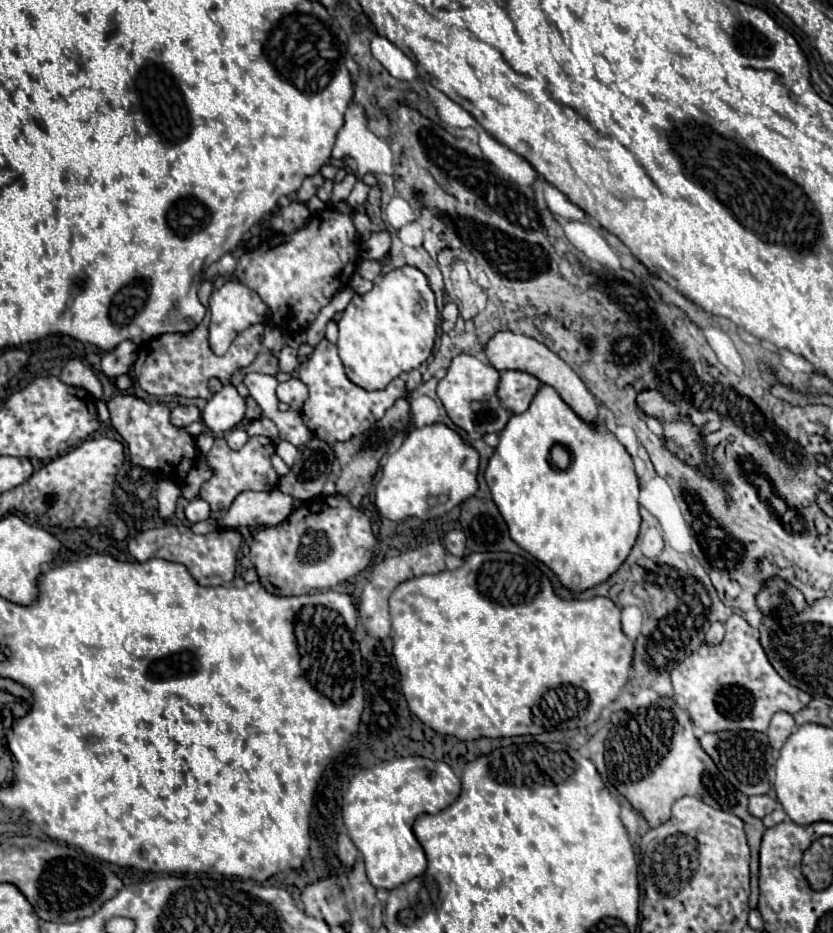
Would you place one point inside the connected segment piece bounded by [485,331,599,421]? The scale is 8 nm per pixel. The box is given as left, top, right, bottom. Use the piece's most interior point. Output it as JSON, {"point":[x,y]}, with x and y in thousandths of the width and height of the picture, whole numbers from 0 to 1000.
{"point":[606,375]}

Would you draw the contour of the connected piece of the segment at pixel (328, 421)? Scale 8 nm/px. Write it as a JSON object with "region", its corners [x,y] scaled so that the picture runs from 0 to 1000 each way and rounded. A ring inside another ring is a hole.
{"region":[[[385,363],[385,368],[378,372],[378,376],[361,387],[357,393],[357,404],[371,415],[371,426],[361,438],[361,445],[373,460],[376,466],[393,475],[402,473],[419,473],[433,464],[438,464],[448,453],[453,453],[460,443],[481,426],[489,426],[489,415],[481,404],[472,406],[462,417],[455,419],[441,419],[421,411],[414,402],[412,389],[405,380],[405,370],[395,368],[393,363]]]}

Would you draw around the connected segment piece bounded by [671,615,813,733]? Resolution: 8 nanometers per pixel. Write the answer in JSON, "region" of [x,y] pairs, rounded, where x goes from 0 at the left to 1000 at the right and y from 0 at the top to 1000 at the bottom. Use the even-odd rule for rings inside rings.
{"region":[[[878,659],[870,668],[870,685],[863,691],[842,691],[825,702],[806,719],[810,743],[820,749],[834,779],[846,786],[863,783],[921,783],[926,768],[933,762],[957,764],[976,749],[971,743],[945,732],[921,706],[911,689],[911,676],[904,674],[890,659]]]}

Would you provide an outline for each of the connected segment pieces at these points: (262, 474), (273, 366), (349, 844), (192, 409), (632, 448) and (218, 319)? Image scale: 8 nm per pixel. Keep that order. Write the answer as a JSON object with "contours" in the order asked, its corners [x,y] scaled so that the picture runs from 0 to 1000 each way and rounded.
{"contours":[[[[258,468],[258,475],[248,486],[248,498],[253,501],[256,509],[241,520],[241,533],[253,541],[253,548],[275,546],[275,541],[289,526],[330,524],[335,511],[325,501],[325,486],[330,486],[330,475],[323,468],[301,468],[287,483],[275,481],[268,468]]],[[[316,374],[316,376],[306,383],[306,387],[297,393],[297,398],[309,398],[309,400],[321,400],[321,402],[333,402],[333,398],[335,398],[333,383],[330,383],[325,376]]],[[[407,893],[405,895],[405,919],[407,919],[407,923],[417,929],[417,931],[421,931],[424,929],[424,925],[426,925],[426,919],[429,919],[429,908],[424,906],[424,901],[419,899],[419,895],[417,893]]],[[[215,434],[215,436],[208,436],[205,438],[205,447],[203,451],[210,456],[210,458],[224,458],[229,456],[232,451],[239,451],[241,447],[241,441],[234,436],[234,434]]],[[[738,456],[733,458],[733,462],[741,466],[741,471],[750,477],[750,481],[762,490],[765,488],[765,479],[767,479],[767,473],[762,468],[762,462],[755,458],[755,456]]],[[[273,301],[265,310],[256,312],[251,318],[251,333],[253,333],[251,372],[258,380],[268,380],[287,355],[294,355],[297,350],[301,350],[306,346],[316,346],[316,340],[318,340],[318,344],[323,342],[323,329],[318,327],[318,331],[316,331],[313,318],[306,312],[301,312],[299,308],[289,305],[287,301]]]]}

